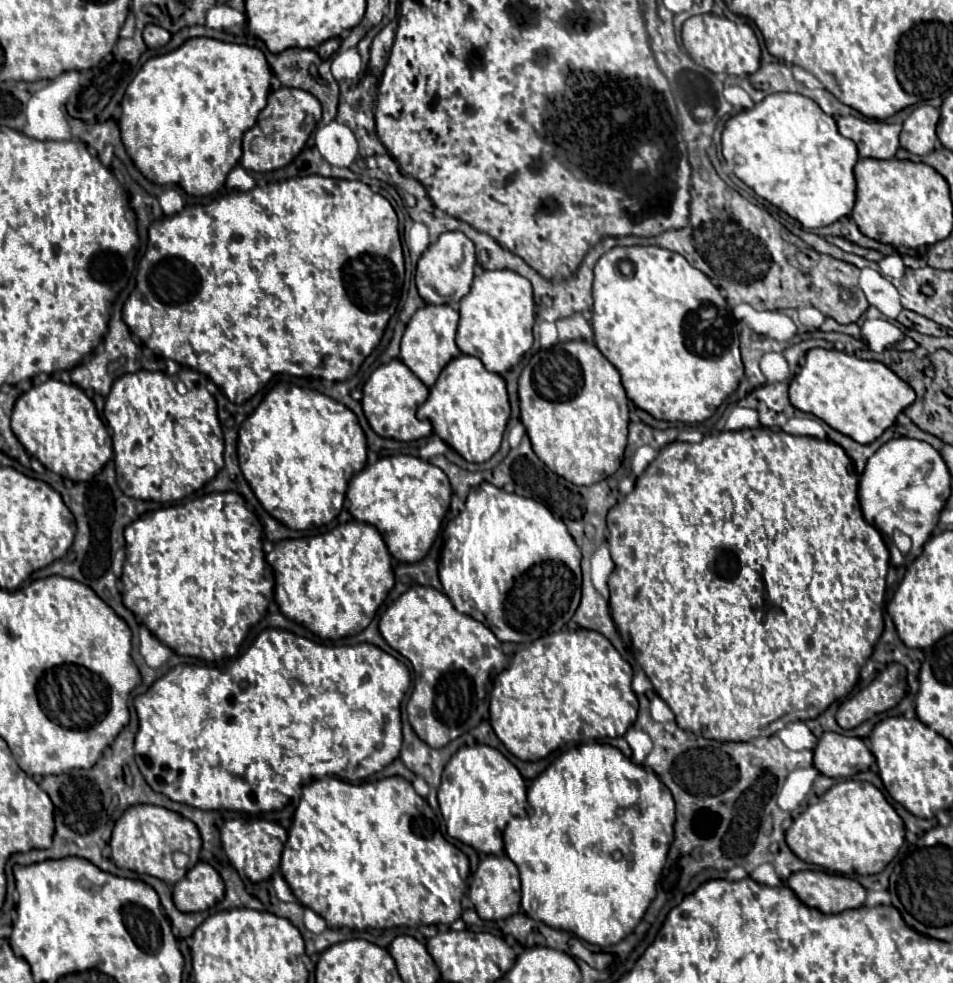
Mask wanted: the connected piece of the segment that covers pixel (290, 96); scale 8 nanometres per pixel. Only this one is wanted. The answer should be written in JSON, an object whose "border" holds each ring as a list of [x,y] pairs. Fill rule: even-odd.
{"border":[[[277,88],[277,90],[273,90],[267,98],[267,106],[261,110],[261,114],[257,118],[257,124],[249,132],[245,132],[245,136],[243,136],[241,166],[245,170],[253,170],[253,172],[271,172],[271,170],[287,166],[303,150],[309,134],[315,130],[319,120],[321,120],[321,104],[315,96],[309,96],[309,92],[301,92],[299,88]]]}

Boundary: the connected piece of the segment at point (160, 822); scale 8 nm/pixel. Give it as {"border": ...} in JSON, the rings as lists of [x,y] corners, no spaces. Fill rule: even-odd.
{"border":[[[137,804],[131,806],[123,812],[123,816],[117,820],[111,836],[111,860],[115,862],[117,868],[125,868],[137,874],[147,874],[155,876],[159,880],[165,880],[165,884],[173,886],[185,872],[199,862],[199,852],[201,852],[201,836],[197,826],[183,818],[177,812],[159,808],[159,806],[149,806],[149,804]],[[173,852],[183,852],[189,856],[187,868],[177,868],[173,864]]]}

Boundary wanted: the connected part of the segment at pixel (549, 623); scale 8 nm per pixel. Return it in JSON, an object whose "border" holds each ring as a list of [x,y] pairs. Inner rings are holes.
{"border":[[[483,482],[475,488],[471,488],[469,496],[467,496],[467,508],[447,524],[445,528],[445,548],[443,548],[441,554],[441,564],[439,564],[439,578],[442,584],[439,592],[445,592],[453,606],[461,612],[461,614],[467,614],[475,620],[479,620],[481,624],[485,624],[502,643],[515,642],[515,644],[529,644],[541,636],[547,636],[551,632],[559,632],[567,626],[567,622],[571,620],[571,616],[575,614],[577,606],[579,606],[579,600],[581,600],[581,550],[579,546],[575,544],[575,540],[571,538],[571,534],[567,532],[567,526],[555,518],[543,504],[531,500],[531,498],[523,498],[523,496],[517,496],[517,494],[507,494],[503,492],[501,488],[489,484],[489,482]]]}

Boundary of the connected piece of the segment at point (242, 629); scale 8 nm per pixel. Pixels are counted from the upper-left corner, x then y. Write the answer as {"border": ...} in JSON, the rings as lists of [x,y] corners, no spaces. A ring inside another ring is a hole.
{"border":[[[213,492],[213,494],[207,494],[203,498],[195,498],[187,504],[169,506],[169,508],[161,508],[161,510],[145,514],[145,516],[139,516],[133,524],[129,524],[125,528],[127,560],[125,560],[123,576],[121,576],[121,582],[125,586],[123,588],[123,604],[149,628],[149,632],[153,632],[153,636],[157,636],[161,640],[161,644],[169,646],[179,656],[191,656],[191,658],[199,658],[199,660],[205,660],[205,662],[219,662],[219,660],[235,656],[243,638],[247,636],[249,628],[263,618],[269,602],[273,600],[275,580],[273,580],[273,572],[267,572],[261,534],[263,534],[263,528],[261,528],[259,520],[255,518],[253,512],[247,510],[243,496],[237,494],[237,492]]]}

